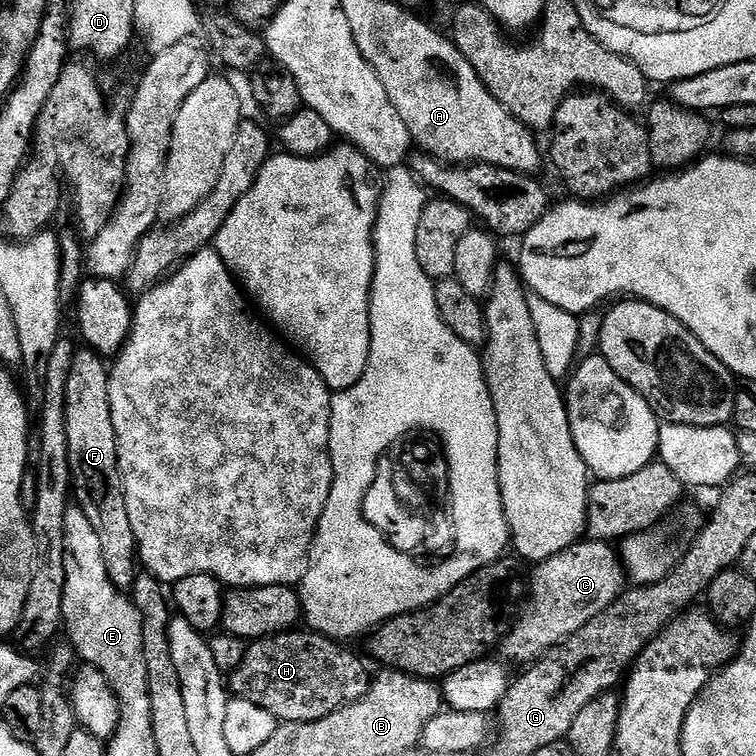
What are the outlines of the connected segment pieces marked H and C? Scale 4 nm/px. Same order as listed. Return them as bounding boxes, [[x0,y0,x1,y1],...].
[[230,630,371,724],[502,539,626,666]]

